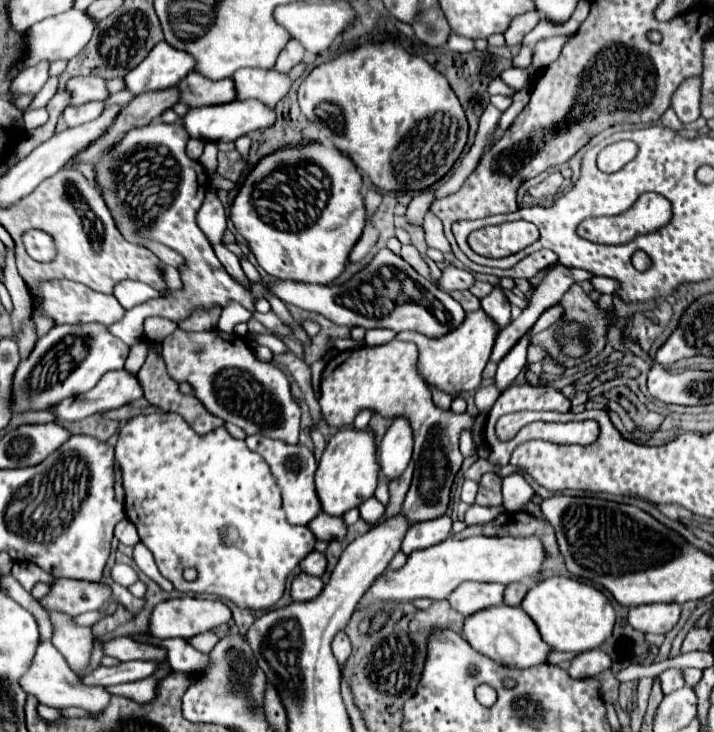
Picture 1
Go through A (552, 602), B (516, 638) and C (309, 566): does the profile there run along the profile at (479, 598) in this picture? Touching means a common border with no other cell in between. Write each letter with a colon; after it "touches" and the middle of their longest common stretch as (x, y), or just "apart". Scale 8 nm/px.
A: apart
B: touches (484, 608)
C: apart

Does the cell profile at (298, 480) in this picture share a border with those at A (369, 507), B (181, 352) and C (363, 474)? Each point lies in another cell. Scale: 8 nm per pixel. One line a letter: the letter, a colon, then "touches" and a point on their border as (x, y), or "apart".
A: apart
B: touches (274, 438)
C: touches (316, 489)

